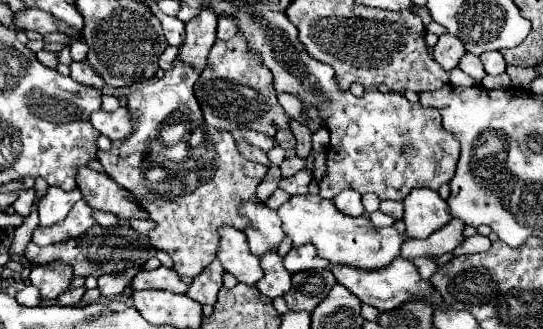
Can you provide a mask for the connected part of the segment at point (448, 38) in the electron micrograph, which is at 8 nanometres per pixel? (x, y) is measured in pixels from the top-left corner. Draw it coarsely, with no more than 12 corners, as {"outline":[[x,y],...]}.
{"outline":[[439,36],[433,58],[447,72],[459,64],[465,48],[457,36]]}

